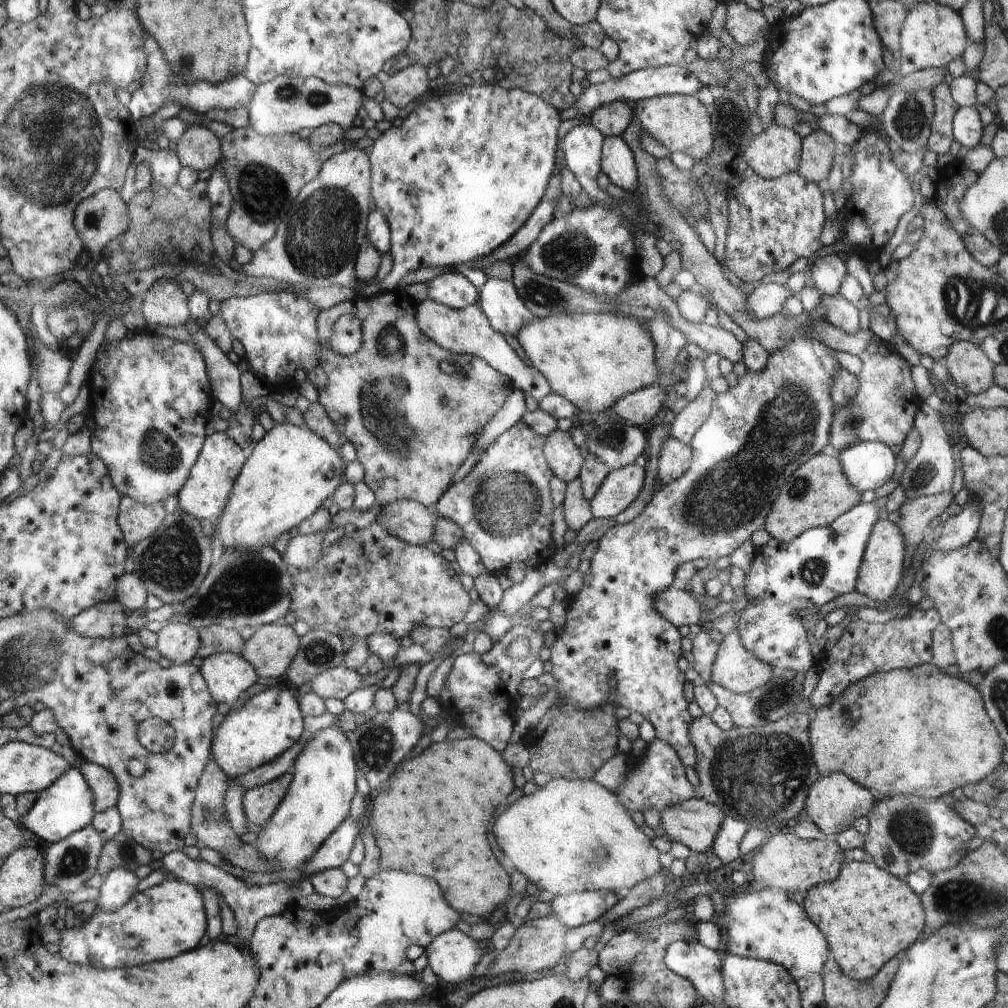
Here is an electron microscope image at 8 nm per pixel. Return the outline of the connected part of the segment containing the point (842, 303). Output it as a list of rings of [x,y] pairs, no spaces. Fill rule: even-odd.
[[[822,295],[824,320],[844,333],[853,334],[859,330],[859,311],[841,295]]]

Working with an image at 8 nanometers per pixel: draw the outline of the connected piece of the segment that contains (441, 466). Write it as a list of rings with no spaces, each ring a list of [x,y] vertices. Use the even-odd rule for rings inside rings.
[[[402,288],[393,289],[392,291],[380,291],[375,292],[372,297],[365,297],[366,302],[362,300],[360,304],[356,302],[357,299],[348,300],[348,302],[342,302],[330,310],[322,310],[320,312],[320,328],[318,328],[318,340],[319,340],[319,363],[317,366],[322,368],[322,371],[328,377],[328,383],[323,390],[318,391],[318,401],[329,417],[332,423],[336,426],[336,429],[341,433],[345,442],[349,442],[354,445],[356,449],[355,459],[364,467],[365,476],[363,482],[374,492],[375,503],[380,507],[384,507],[389,503],[396,500],[409,499],[410,501],[417,501],[422,504],[426,509],[434,509],[435,505],[439,502],[439,499],[451,488],[454,480],[454,475],[459,468],[464,468],[464,464],[468,464],[468,456],[472,456],[472,452],[476,452],[476,440],[479,439],[479,434],[483,432],[483,429],[491,421],[491,417],[495,415],[500,408],[506,403],[512,392],[517,390],[516,382],[506,377],[504,374],[497,372],[494,368],[491,368],[486,361],[481,360],[479,357],[471,355],[458,355],[448,350],[442,349],[435,341],[432,341],[422,329],[419,328],[417,306],[413,300],[409,298]],[[342,314],[354,314],[360,322],[362,322],[362,348],[351,356],[341,356],[332,351],[330,347],[330,340],[332,337],[332,324],[342,316]],[[448,362],[452,366],[456,367],[456,371],[453,374],[446,374],[440,370],[440,363]]]

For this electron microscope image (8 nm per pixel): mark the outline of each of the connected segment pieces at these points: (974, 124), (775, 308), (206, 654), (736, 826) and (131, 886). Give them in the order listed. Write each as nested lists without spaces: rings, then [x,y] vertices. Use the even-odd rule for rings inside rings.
[[[958,107],[953,117],[953,136],[967,149],[976,147],[983,136],[983,124],[979,113],[973,107]]]
[[[774,282],[761,283],[751,294],[748,294],[748,309],[754,312],[755,317],[768,319],[782,312],[791,294],[786,285],[774,284]]]
[[[212,625],[201,631],[203,648],[200,650],[200,657],[204,660],[217,653],[234,652],[243,654],[245,641],[240,632],[223,625]]]
[[[726,816],[722,828],[715,840],[713,854],[716,855],[723,864],[732,863],[737,860],[741,853],[739,852],[740,842],[748,833],[749,827],[741,821]]]
[[[130,868],[114,870],[105,881],[99,898],[99,909],[107,912],[117,912],[126,907],[128,902],[138,894],[140,878]]]

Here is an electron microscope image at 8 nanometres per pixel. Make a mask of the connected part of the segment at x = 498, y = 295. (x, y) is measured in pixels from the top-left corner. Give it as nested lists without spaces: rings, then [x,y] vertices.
[[[490,278],[480,290],[480,308],[491,328],[500,335],[516,337],[522,328],[536,320],[511,281]]]

